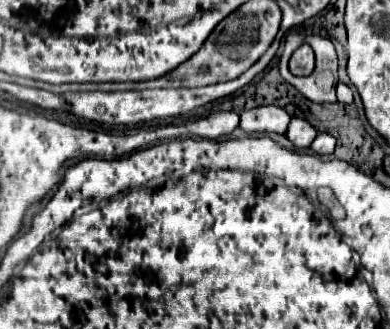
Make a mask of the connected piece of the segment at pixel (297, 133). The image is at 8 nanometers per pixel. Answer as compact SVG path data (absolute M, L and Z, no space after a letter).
M297 116L291 118L289 130L287 130L287 138L289 138L295 146L299 146L299 148L311 146L311 142L315 140L315 136L317 136L317 130L315 130L305 118L297 118Z

